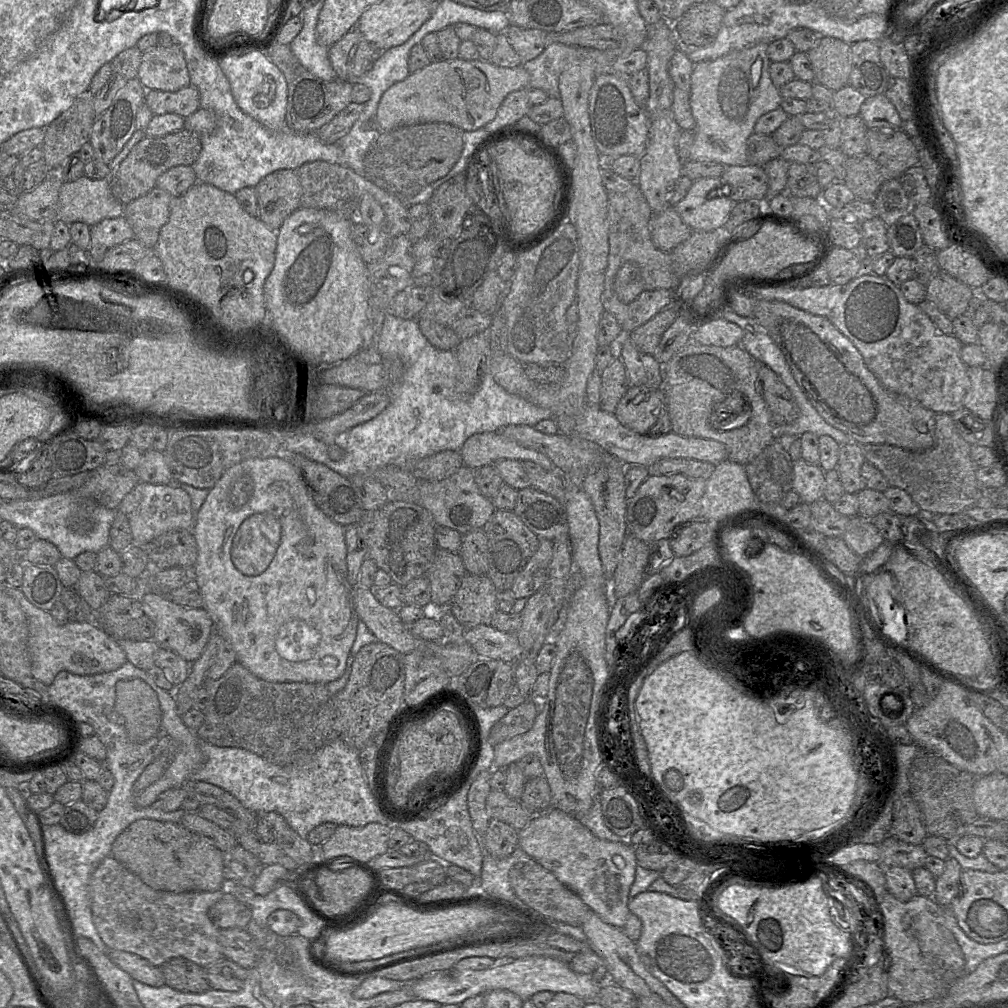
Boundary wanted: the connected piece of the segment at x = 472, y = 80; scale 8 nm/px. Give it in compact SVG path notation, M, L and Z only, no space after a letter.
M442 59L431 62L424 68L410 73L404 80L393 84L381 96L376 112L376 120L381 131L415 124L442 122L456 126L463 131L474 131L491 122L505 97L516 90L527 89L530 75L522 65L508 68L492 64L485 60Z

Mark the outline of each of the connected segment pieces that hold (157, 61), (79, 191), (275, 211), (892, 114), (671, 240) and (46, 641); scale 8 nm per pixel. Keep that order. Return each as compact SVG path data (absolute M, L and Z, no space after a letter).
M176 43L143 52L137 78L146 90L174 92L191 84L184 54Z
M83 175L75 181L63 182L59 192L57 219L67 224L83 222L89 226L108 218L124 215L125 206L112 194L108 179L90 179Z
M280 169L265 176L255 187L259 219L278 231L285 219L297 210L302 186L297 170Z
M884 94L867 97L861 105L859 116L868 128L901 129L901 118Z
M669 205L663 211L652 215L649 229L655 246L665 252L671 252L693 231L682 220L675 208Z
M5 585L5 592L13 597L26 615L29 626L31 674L49 686L60 671L76 675L95 675L121 667L127 657L117 640L108 635L94 621L59 624L50 614L31 604L20 588Z

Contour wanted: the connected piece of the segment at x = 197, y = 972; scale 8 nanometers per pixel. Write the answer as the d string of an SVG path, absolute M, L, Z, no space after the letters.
M172 958L160 968L165 977L165 984L172 989L193 994L211 989L205 968L186 958Z

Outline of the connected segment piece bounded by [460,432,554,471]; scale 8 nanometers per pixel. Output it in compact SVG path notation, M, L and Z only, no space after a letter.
M485 432L470 436L460 450L464 466L473 471L503 459L533 461L552 470L552 461L541 452L526 448L500 432Z

